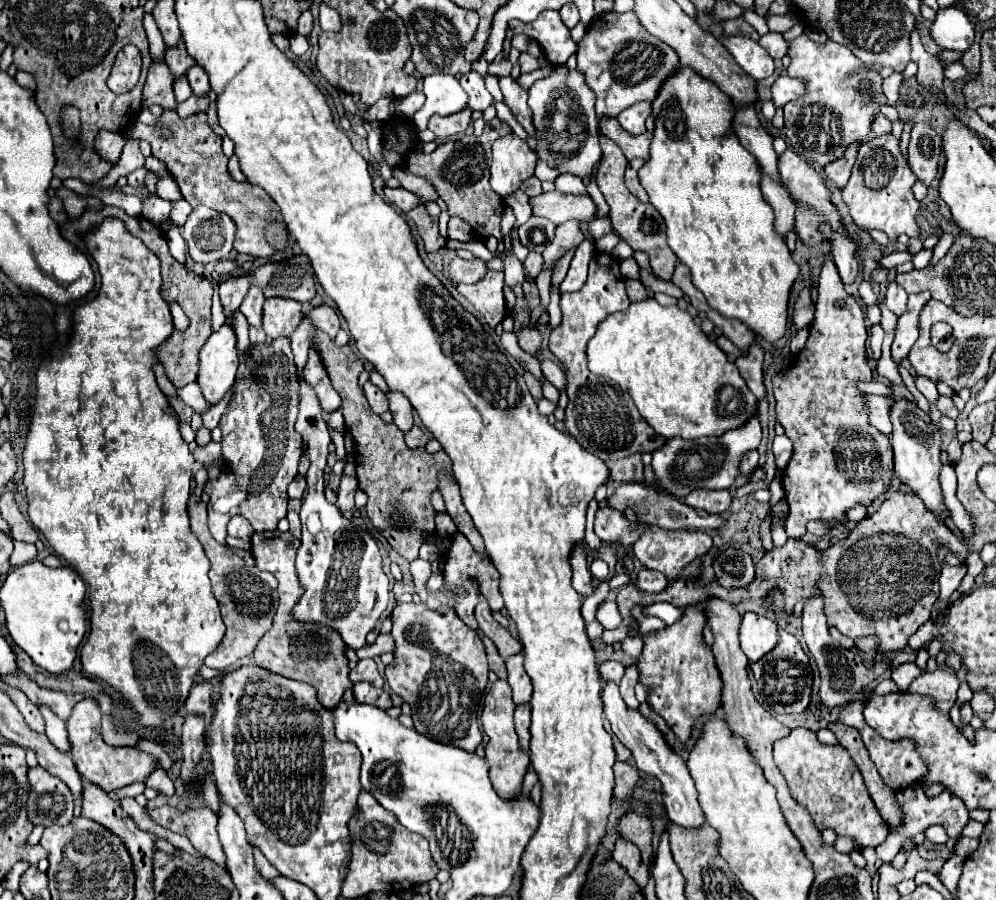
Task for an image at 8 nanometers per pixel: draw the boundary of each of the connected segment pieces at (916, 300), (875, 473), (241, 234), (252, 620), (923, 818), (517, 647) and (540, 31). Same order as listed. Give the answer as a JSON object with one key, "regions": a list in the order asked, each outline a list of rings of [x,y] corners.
{"regions":[[[[920,292],[920,294],[908,294],[908,308],[906,312],[898,318],[898,326],[895,329],[895,337],[891,346],[892,360],[896,364],[900,364],[912,344],[916,342],[918,338],[918,314],[922,310],[922,306],[932,298],[930,292]]],[[[826,258],[820,278],[818,278],[818,302],[816,316],[810,326],[810,336],[800,354],[792,360],[786,372],[778,372],[772,378],[776,416],[784,426],[786,436],[794,444],[794,456],[788,462],[782,484],[786,490],[786,502],[790,506],[784,530],[788,538],[802,538],[806,534],[806,524],[810,520],[840,520],[844,522],[844,512],[856,504],[870,504],[878,494],[882,494],[892,480],[892,446],[888,436],[880,434],[868,424],[868,412],[864,408],[864,394],[856,390],[856,380],[870,380],[872,368],[864,352],[868,332],[864,324],[864,312],[858,302],[846,294],[836,264]]],[[[166,110],[160,120],[172,128],[172,138],[162,140],[156,130],[152,130],[146,124],[136,122],[132,128],[128,128],[128,136],[136,140],[148,140],[152,146],[152,154],[162,160],[168,166],[168,172],[174,176],[174,180],[180,186],[182,196],[192,204],[204,204],[208,208],[214,208],[218,212],[228,214],[236,224],[236,240],[234,250],[242,254],[250,254],[256,258],[270,258],[276,254],[276,250],[266,240],[266,226],[274,220],[282,220],[278,204],[266,196],[264,190],[258,186],[246,182],[236,182],[228,174],[228,158],[222,152],[222,138],[216,136],[208,124],[208,116],[192,114],[188,118],[180,118],[176,110]]],[[[202,502],[190,504],[190,524],[192,524],[192,532],[204,546],[204,552],[210,560],[208,576],[212,580],[212,592],[222,608],[222,620],[226,624],[226,634],[224,634],[222,642],[218,644],[218,648],[214,652],[210,652],[206,656],[204,664],[208,668],[222,672],[228,666],[232,666],[234,662],[238,662],[246,656],[252,656],[258,640],[270,630],[274,608],[278,604],[278,592],[276,592],[278,582],[272,574],[262,572],[256,566],[248,568],[240,556],[236,556],[228,546],[218,544],[210,536],[208,524],[206,524],[206,506]]],[[[914,786],[914,788],[906,788],[906,790],[896,792],[896,800],[898,800],[898,806],[900,806],[900,812],[902,812],[902,822],[900,822],[900,826],[896,826],[896,828],[888,834],[886,842],[876,848],[876,856],[878,856],[878,860],[882,860],[884,864],[892,862],[892,858],[898,854],[898,850],[902,848],[904,842],[912,840],[912,838],[914,838],[916,834],[920,834],[920,832],[926,832],[930,826],[940,824],[940,826],[944,826],[944,830],[946,830],[946,834],[948,834],[950,840],[958,840],[960,834],[962,834],[962,830],[964,830],[964,826],[966,826],[968,820],[970,820],[968,810],[966,810],[966,806],[962,804],[962,800],[956,798],[956,796],[952,796],[950,792],[942,792],[942,794],[930,798],[930,796],[924,794],[924,790],[920,790],[918,786]]],[[[478,596],[478,604],[476,604],[476,620],[480,624],[480,630],[494,642],[494,646],[498,648],[502,658],[508,658],[512,654],[518,654],[522,650],[520,640],[516,640],[506,628],[502,628],[494,618],[492,618],[492,610],[488,608],[488,600],[486,596]]],[[[544,10],[534,22],[523,23],[517,19],[513,19],[509,22],[508,29],[512,29],[515,34],[526,34],[526,36],[532,36],[538,40],[538,44],[544,48],[544,56],[548,58],[550,64],[558,66],[558,64],[566,64],[568,56],[572,52],[576,52],[576,44],[572,42],[570,38],[570,30],[564,26],[564,22],[560,20],[560,14],[556,10]]]]}

